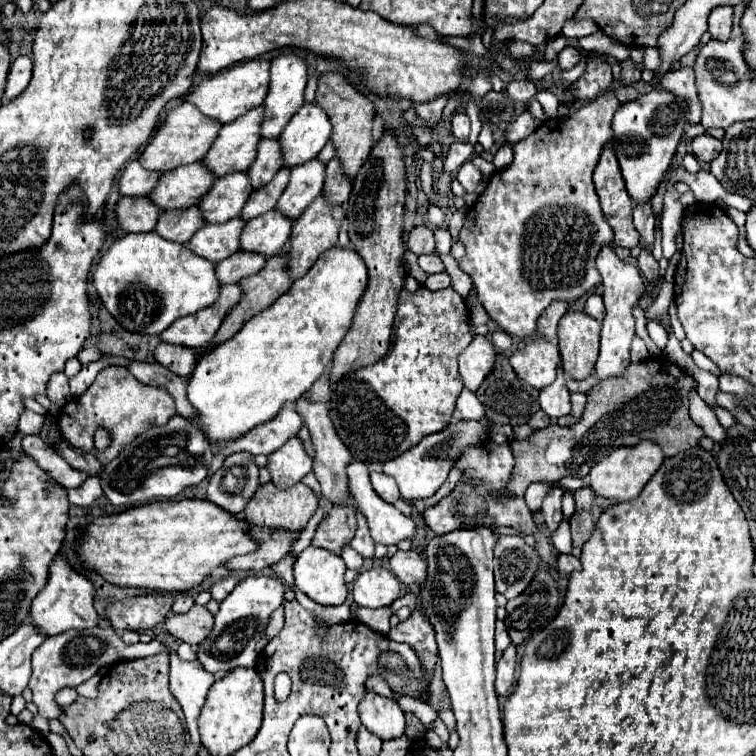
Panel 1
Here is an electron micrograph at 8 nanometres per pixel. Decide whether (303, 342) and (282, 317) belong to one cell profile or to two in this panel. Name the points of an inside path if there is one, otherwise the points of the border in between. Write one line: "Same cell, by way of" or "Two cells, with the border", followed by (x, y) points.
Same cell, by way of (292, 333)

